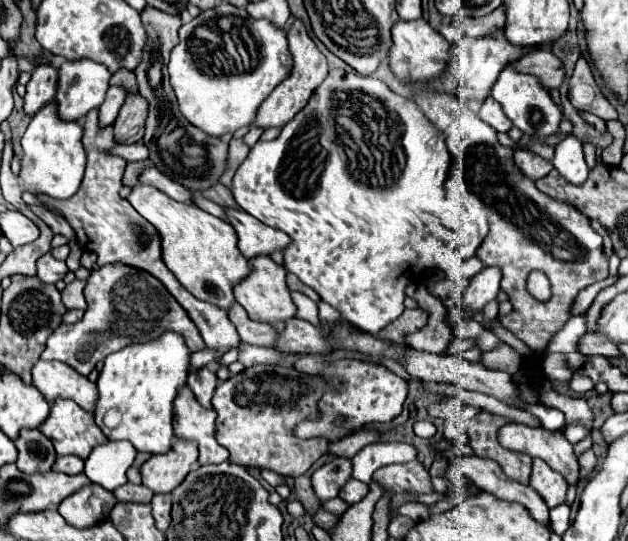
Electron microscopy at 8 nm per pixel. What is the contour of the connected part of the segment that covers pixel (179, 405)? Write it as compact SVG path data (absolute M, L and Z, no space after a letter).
M182 387L178 391L178 397L174 399L174 435L178 439L196 441L200 447L200 465L204 463L222 463L230 455L228 451L218 445L214 437L214 425L216 425L216 413L214 409L204 409L190 387Z

